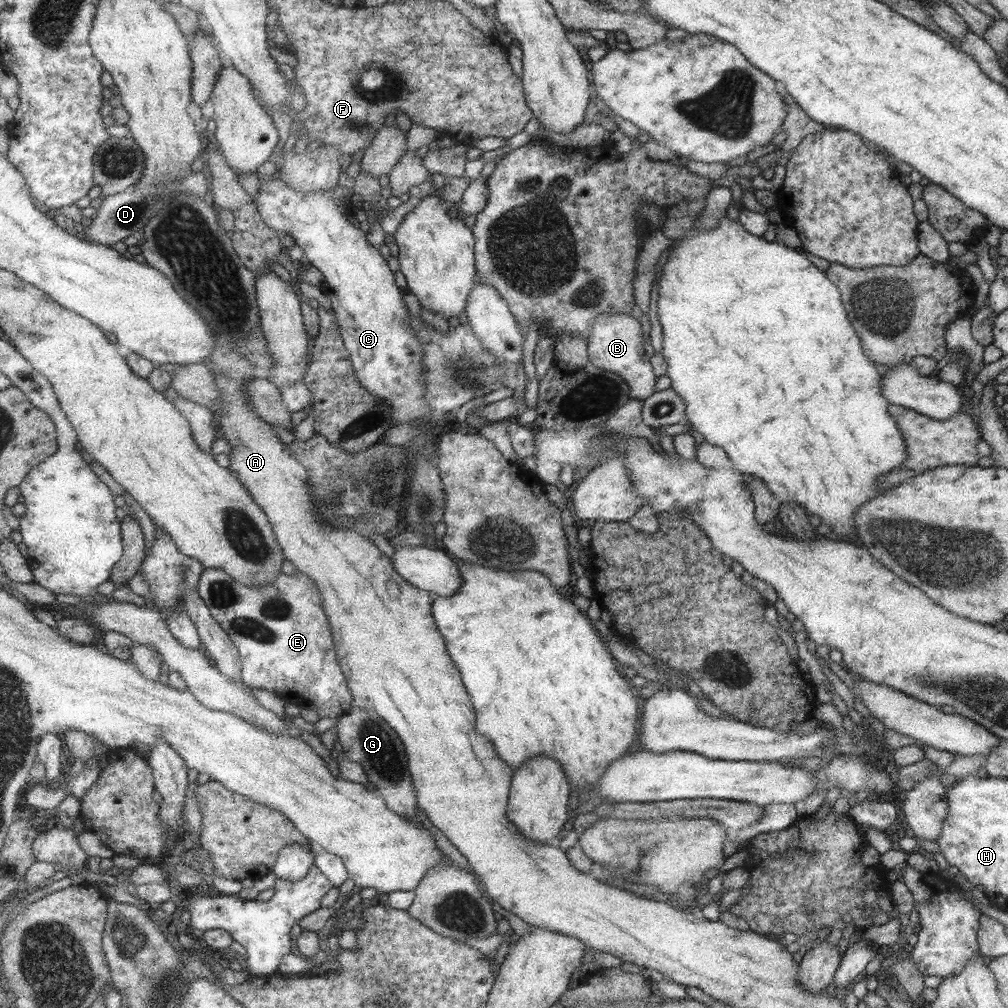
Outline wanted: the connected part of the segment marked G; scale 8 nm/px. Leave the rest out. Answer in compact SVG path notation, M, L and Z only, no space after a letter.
M354 706L333 720L332 727L337 730L336 747L345 753L345 758L361 765L368 781L375 788L373 793L384 800L389 810L404 815L404 818L411 819L416 826L423 828L415 813L418 804L416 790L412 786L412 775L408 771L407 755L396 731L373 711Z

